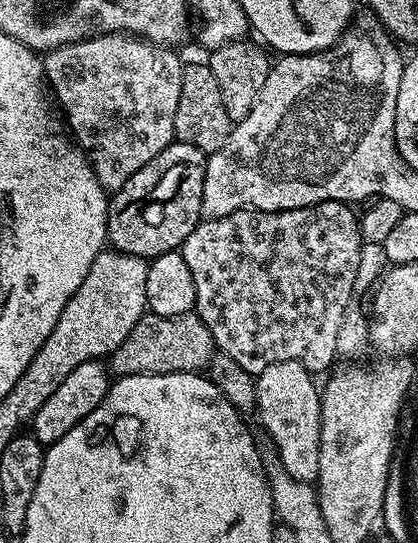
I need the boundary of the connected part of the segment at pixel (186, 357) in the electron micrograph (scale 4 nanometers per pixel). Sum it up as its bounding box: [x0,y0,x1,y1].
[109,311,217,376]

